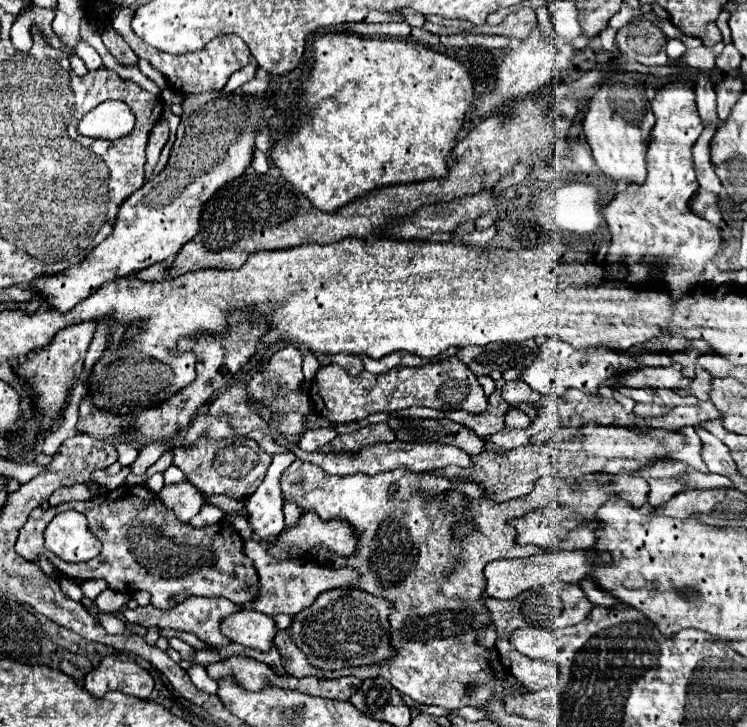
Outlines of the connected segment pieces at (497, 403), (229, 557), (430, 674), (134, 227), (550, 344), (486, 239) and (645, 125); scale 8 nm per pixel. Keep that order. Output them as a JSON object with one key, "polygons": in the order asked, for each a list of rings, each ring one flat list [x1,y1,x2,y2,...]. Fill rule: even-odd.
{"polygons":[[[494,390,488,396,488,408,484,412,480,412,480,414,468,414,472,418,472,426,470,428,480,438,486,438,486,436,494,434,496,430,504,428,504,416,506,416,508,410,510,410,510,406,502,400,500,390]],[[138,484,120,486,86,502,64,502,48,510,32,510,26,524,20,528,16,552,26,560,36,560,40,554,46,554,70,580,82,582,102,578,110,590,124,594,146,590,152,594,152,606,156,608,172,608,190,596,222,596,236,606,244,606,260,594,260,578,252,560,244,554,242,544,244,540,228,522,194,528,188,522,180,522,148,486],[64,510,86,514,90,530,102,542,102,552,94,560,66,564,44,548,44,530,48,522]],[[297,459,282,474,280,478,282,496,286,502,294,502,300,512,316,512,322,520,340,518,348,522,358,538,356,550,342,558,338,554,332,554,326,548,312,548,304,554,306,560,326,566,326,568,354,568,360,578,356,580,356,588,384,598,392,602,392,614,390,614,390,644,394,650,394,656,386,660,384,664,370,664,370,666,356,666,356,668,342,668,342,670,320,670,314,668,308,658,304,658,304,652,294,644,288,630,282,630,276,634,276,648,288,662,282,662,284,668,290,672,290,676,304,678,304,676,316,676,316,678,342,678,342,676,356,676,360,680,382,676,392,682,392,686,410,696,418,704,434,704,442,706,446,710,456,710,462,706,482,706,494,696,504,698,506,680,500,680,496,672,490,668,490,660,496,658,496,652,490,652,486,648,480,648,476,644,476,630,488,626,492,620,480,604,480,596,486,590,486,582,482,578,484,566,496,558,524,558,532,554,546,554,550,550,538,548,538,546,520,546,516,544,516,532,512,532,512,524,508,524,514,518,520,518,532,510,546,505,546,499,553,499,557,488,550,477,543,477,536,481,532,492,518,500,508,500,502,504,496,504,480,492,476,484,462,484,462,482,450,482,446,478,428,474,428,472,384,472,384,474,356,474,356,476,328,476,320,466,302,462],[446,492,462,492,468,500,466,514,462,516,464,522,470,522,474,526,474,532,466,534,462,540,454,536,454,522,458,516,450,508,450,504,442,504,440,496],[426,498,434,498,428,504,424,504]],[[200,94,184,96,182,106,184,114,168,166,160,176,148,180,120,206,112,234,80,264,52,276,40,276,32,282,30,288,48,300,52,308,68,312,72,306,96,292,100,284,132,276,142,268,176,256,178,250,196,236,196,228,200,228,200,212,212,198,212,192,228,184,228,180,244,174,250,166,254,136,258,126,264,122,264,100,248,102,248,98,234,94,218,98,212,98,212,94]],[[546,338,540,344,540,354,520,374,520,380,524,380,534,392,542,396,550,396,550,392,556,396,564,396,568,388,578,388,586,394,598,394,598,386,614,376,616,376,614,366,596,366,594,360,584,360,584,356,578,350,574,350,570,344,562,342,560,338]],[[496,226,482,228,482,230,476,228,476,230,468,232,468,234,464,234,462,242,464,244,474,244,474,246,486,246,486,244,490,244,494,240,494,236,496,236]],[[616,72,600,84,600,90,590,98,588,112,584,116,584,134,592,148,598,168,620,182,644,182,646,176,646,150,648,138,656,120,646,96,646,90,628,74]]]}

